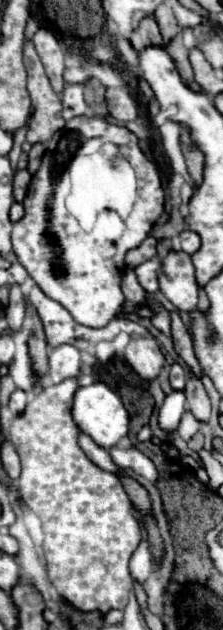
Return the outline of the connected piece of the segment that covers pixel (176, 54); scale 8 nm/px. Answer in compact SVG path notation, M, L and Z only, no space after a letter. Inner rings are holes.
M178 36L176 40L172 40L168 46L166 46L168 54L172 56L172 62L176 64L176 70L180 72L180 78L184 80L184 84L188 84L188 88L192 88L194 92L202 92L202 88L194 82L194 76L192 76L192 66L188 62L188 48L182 44L182 36Z

